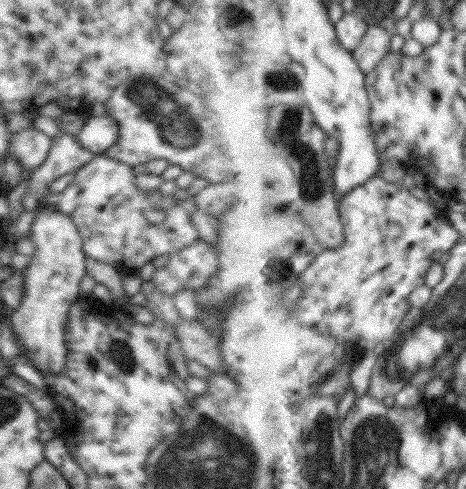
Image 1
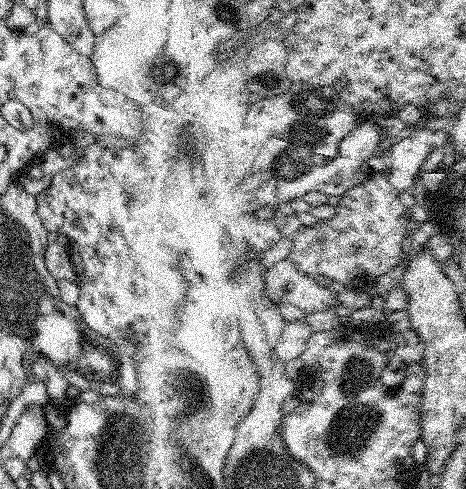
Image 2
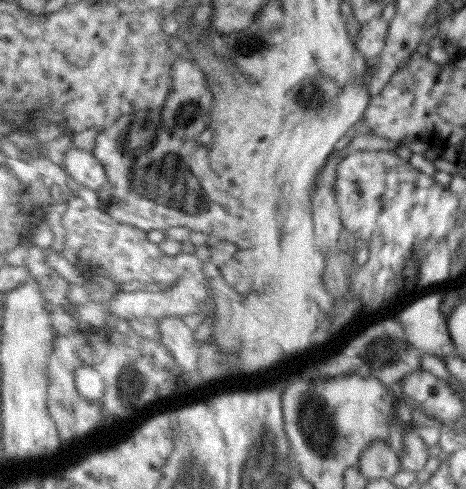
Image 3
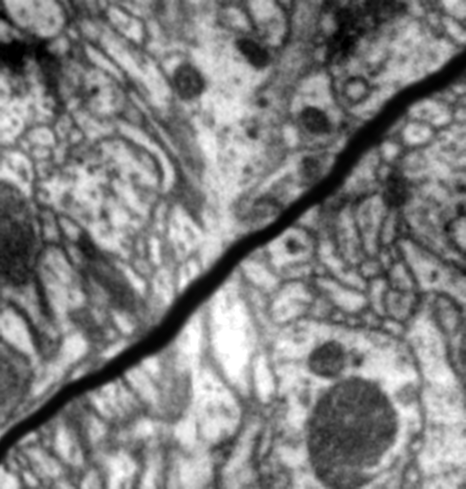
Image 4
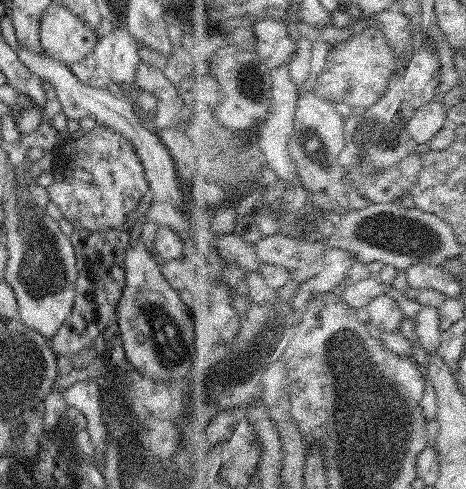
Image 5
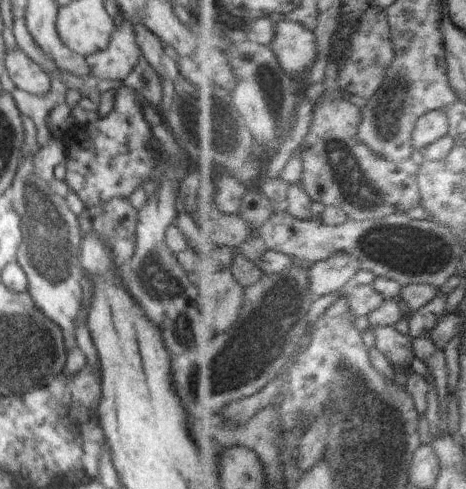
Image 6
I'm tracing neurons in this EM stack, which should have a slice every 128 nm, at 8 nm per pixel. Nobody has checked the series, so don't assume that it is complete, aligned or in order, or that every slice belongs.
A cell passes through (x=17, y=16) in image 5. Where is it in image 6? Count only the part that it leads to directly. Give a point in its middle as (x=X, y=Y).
(x=42, y=12)

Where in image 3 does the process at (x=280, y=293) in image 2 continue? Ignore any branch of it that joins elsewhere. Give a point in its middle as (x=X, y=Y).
(x=147, y=304)

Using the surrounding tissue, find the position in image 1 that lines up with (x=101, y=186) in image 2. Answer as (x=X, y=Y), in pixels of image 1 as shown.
(x=385, y=210)

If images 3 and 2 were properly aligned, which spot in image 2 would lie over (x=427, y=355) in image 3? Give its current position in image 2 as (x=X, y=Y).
(x=57, y=369)

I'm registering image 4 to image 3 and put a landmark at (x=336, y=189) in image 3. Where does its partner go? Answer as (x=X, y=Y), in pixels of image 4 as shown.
(x=153, y=185)

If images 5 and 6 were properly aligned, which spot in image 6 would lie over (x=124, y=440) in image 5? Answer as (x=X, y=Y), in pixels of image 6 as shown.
(x=130, y=427)

